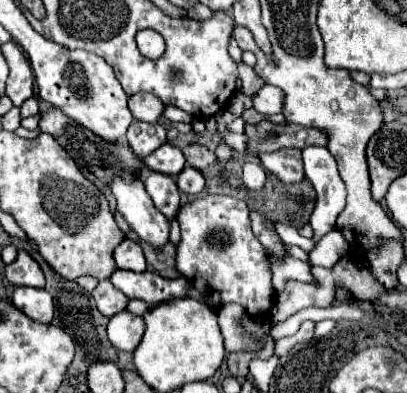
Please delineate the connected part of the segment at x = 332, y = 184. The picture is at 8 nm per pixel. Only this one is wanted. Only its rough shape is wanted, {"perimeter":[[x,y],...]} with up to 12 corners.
{"perimeter":[[303,148],[317,192],[309,224],[317,244],[346,204],[345,182],[327,148]]}

